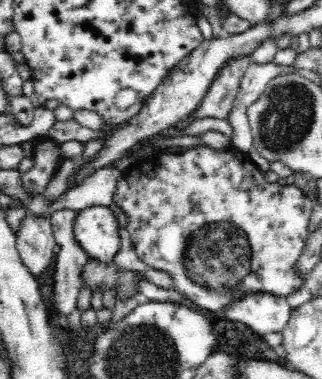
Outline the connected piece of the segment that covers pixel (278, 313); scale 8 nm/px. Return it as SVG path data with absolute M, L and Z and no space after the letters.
M253 293L233 302L222 316L243 322L261 336L282 333L293 310L286 297Z

